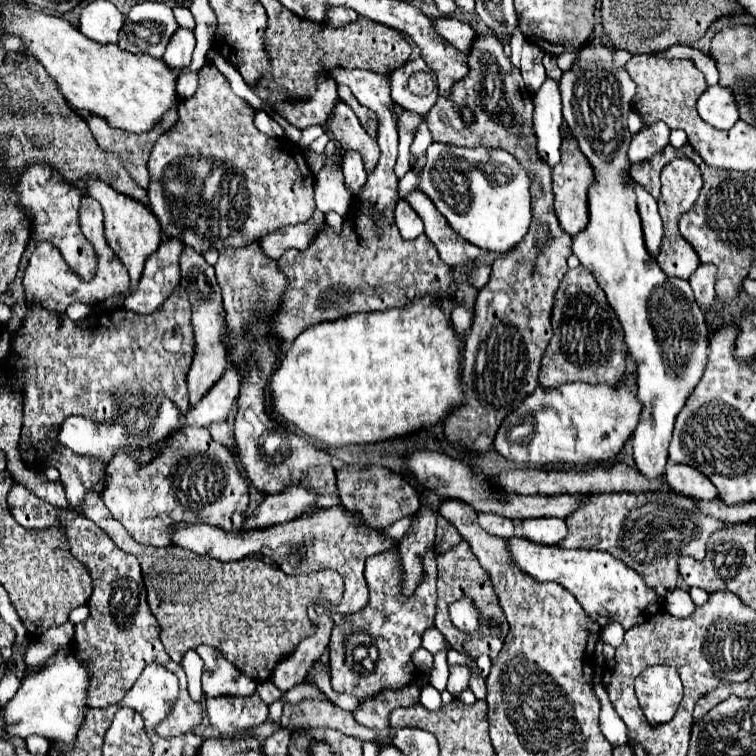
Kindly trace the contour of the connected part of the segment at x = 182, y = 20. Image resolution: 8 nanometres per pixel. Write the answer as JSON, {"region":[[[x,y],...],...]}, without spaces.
{"region":[[[174,8],[174,16],[176,16],[176,22],[180,24],[180,26],[186,26],[186,28],[190,28],[190,30],[194,30],[194,16],[192,16],[192,12],[188,10],[188,8]]]}

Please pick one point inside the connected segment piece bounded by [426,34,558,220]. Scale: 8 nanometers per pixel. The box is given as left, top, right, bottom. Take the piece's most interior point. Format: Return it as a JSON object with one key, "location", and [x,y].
{"location":[502,107]}

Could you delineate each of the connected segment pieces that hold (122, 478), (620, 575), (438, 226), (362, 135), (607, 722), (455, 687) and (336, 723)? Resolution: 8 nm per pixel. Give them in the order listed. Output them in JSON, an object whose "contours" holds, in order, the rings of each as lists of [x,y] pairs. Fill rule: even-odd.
{"contours":[[[[182,428],[182,432],[176,432],[158,446],[156,456],[144,466],[140,466],[130,454],[122,452],[114,456],[114,460],[106,466],[106,488],[102,492],[102,500],[112,516],[126,526],[134,540],[158,546],[158,526],[168,526],[178,520],[204,522],[230,530],[232,514],[244,512],[248,506],[248,486],[244,476],[238,472],[232,450],[214,442],[208,428]]],[[[514,536],[506,540],[506,544],[510,558],[522,572],[530,574],[540,582],[558,582],[560,586],[570,590],[580,600],[584,612],[600,626],[618,622],[628,630],[636,624],[646,622],[652,614],[662,610],[656,592],[650,592],[650,588],[646,588],[638,572],[626,568],[626,564],[622,564],[618,558],[602,550],[586,550],[586,548],[562,550],[558,546],[542,546]]],[[[412,190],[406,196],[408,204],[418,212],[418,216],[424,222],[426,228],[426,236],[434,242],[440,258],[450,264],[450,266],[464,266],[470,262],[476,262],[478,258],[482,258],[486,254],[486,250],[470,244],[468,240],[462,240],[462,236],[458,236],[450,224],[446,224],[446,218],[434,208],[432,200],[428,200],[424,196],[424,192]]],[[[340,102],[334,108],[330,128],[332,128],[332,134],[342,144],[344,150],[358,150],[362,154],[366,172],[372,172],[372,168],[376,166],[376,162],[380,158],[378,140],[374,136],[370,136],[362,128],[362,124],[358,122],[356,114],[352,112],[352,108],[348,104],[342,104]]],[[[594,674],[594,692],[600,696],[602,700],[602,714],[600,714],[600,728],[602,734],[608,736],[610,744],[614,746],[624,746],[628,744],[628,736],[626,736],[626,724],[622,722],[622,718],[616,714],[616,710],[612,708],[612,704],[608,702],[608,694],[602,688],[600,676]]],[[[460,664],[450,666],[450,678],[448,678],[448,688],[446,688],[446,690],[448,690],[454,698],[458,698],[458,694],[468,688],[470,676],[472,676],[472,672],[470,672],[468,666],[460,666]]],[[[302,700],[298,704],[284,702],[282,710],[282,726],[288,730],[298,730],[298,728],[334,728],[340,730],[342,734],[350,734],[354,738],[362,741],[375,743],[386,742],[386,739],[370,732],[366,726],[360,726],[354,722],[352,712],[346,712],[334,704],[322,702],[322,700]]]]}

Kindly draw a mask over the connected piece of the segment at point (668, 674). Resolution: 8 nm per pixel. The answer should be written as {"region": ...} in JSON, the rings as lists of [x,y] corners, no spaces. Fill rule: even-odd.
{"region":[[[648,666],[636,678],[636,696],[652,726],[671,720],[682,701],[682,682],[670,666]]]}

